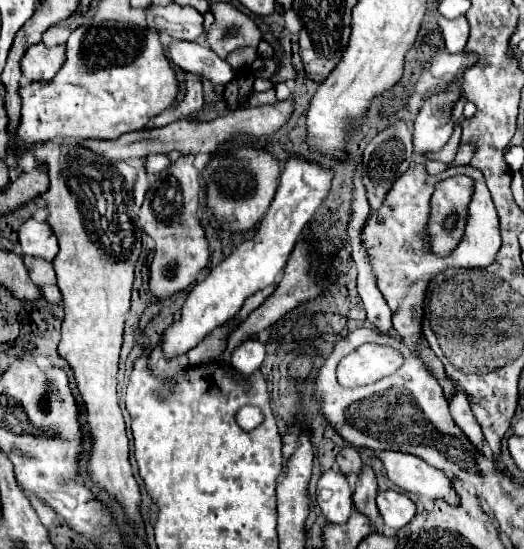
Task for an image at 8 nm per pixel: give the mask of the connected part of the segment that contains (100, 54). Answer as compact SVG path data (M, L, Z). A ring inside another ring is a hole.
M80 26L76 28L68 42L66 42L66 60L62 64L62 68L58 70L58 74L54 76L52 82L30 82L24 88L18 88L18 94L22 98L22 112L20 112L20 124L16 128L16 144L24 142L26 146L34 146L34 144L42 144L42 142L50 142L50 140L82 140L82 138L98 138L98 140L106 140L106 138L118 138L120 134L126 134L128 130L142 130L146 126L146 122L154 116L158 116L162 110L166 110L178 92L178 84L176 84L176 76L172 72L172 68L168 66L168 58L166 58L166 48L160 44L160 38L156 34L156 30L148 30L148 28L124 28L124 26Z

